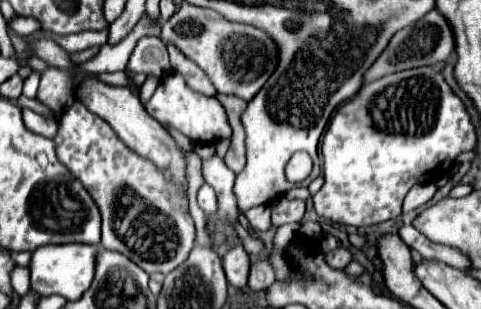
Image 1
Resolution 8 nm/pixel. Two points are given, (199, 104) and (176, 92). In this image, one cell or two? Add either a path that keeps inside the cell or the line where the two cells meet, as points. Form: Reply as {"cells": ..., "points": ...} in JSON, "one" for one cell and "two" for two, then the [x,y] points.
{"cells":"one","points":[[185,94]]}

